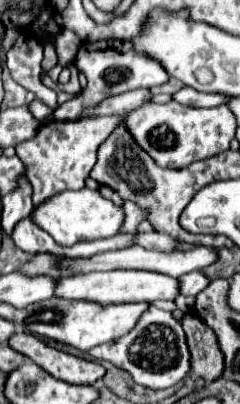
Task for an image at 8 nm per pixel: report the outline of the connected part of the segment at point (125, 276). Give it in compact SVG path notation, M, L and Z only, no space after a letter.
M105 271L105 273L89 273L89 275L71 275L61 277L55 285L55 297L71 299L71 301L93 301L101 305L113 303L139 303L139 301L155 301L155 299L175 299L177 295L177 279L153 273L153 271Z

